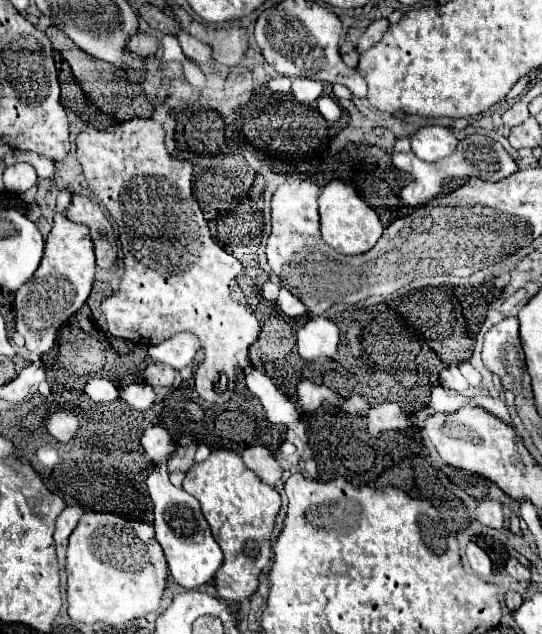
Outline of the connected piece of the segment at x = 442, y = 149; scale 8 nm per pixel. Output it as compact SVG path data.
M426 126L412 136L412 152L424 162L446 158L456 150L456 146L456 136L444 126Z

